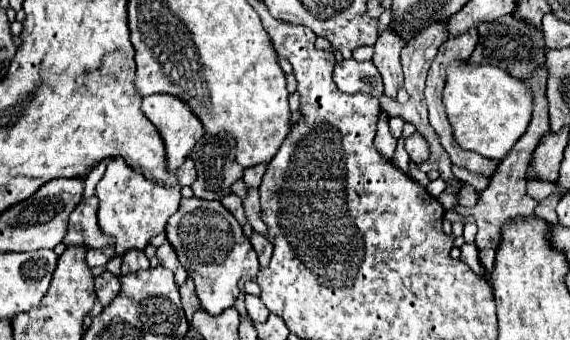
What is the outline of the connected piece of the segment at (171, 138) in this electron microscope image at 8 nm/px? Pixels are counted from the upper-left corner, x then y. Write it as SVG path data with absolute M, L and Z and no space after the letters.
M155 94L155 96L143 98L141 110L153 122L153 126L159 130L163 144L165 144L167 172L173 172L175 168L179 168L185 162L185 158L191 154L193 146L203 136L203 126L199 122L199 118L191 110L187 110L187 104L183 104L181 100L177 100L175 96L169 96L169 94Z

